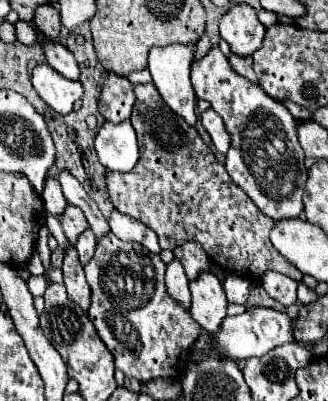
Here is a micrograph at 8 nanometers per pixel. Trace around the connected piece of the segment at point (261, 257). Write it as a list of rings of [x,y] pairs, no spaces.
[[[139,84],[133,90],[135,90],[135,106],[131,112],[131,124],[137,132],[141,156],[137,160],[137,166],[131,172],[127,172],[127,174],[107,172],[105,174],[107,192],[113,202],[113,208],[147,224],[159,236],[161,248],[175,250],[183,242],[195,240],[203,246],[203,250],[215,264],[219,264],[227,270],[239,272],[245,278],[261,278],[267,270],[275,270],[275,272],[281,272],[281,274],[291,276],[293,280],[301,282],[303,274],[291,262],[287,262],[273,248],[273,244],[269,240],[269,232],[275,226],[275,222],[269,220],[269,216],[263,216],[261,210],[249,200],[249,196],[245,196],[233,184],[233,180],[229,178],[229,174],[225,170],[225,164],[215,158],[215,154],[201,140],[197,130],[193,126],[185,124],[185,120],[181,120],[181,116],[177,116],[169,110],[169,106],[161,100],[161,96],[159,96],[157,88],[153,88],[153,84]]]

